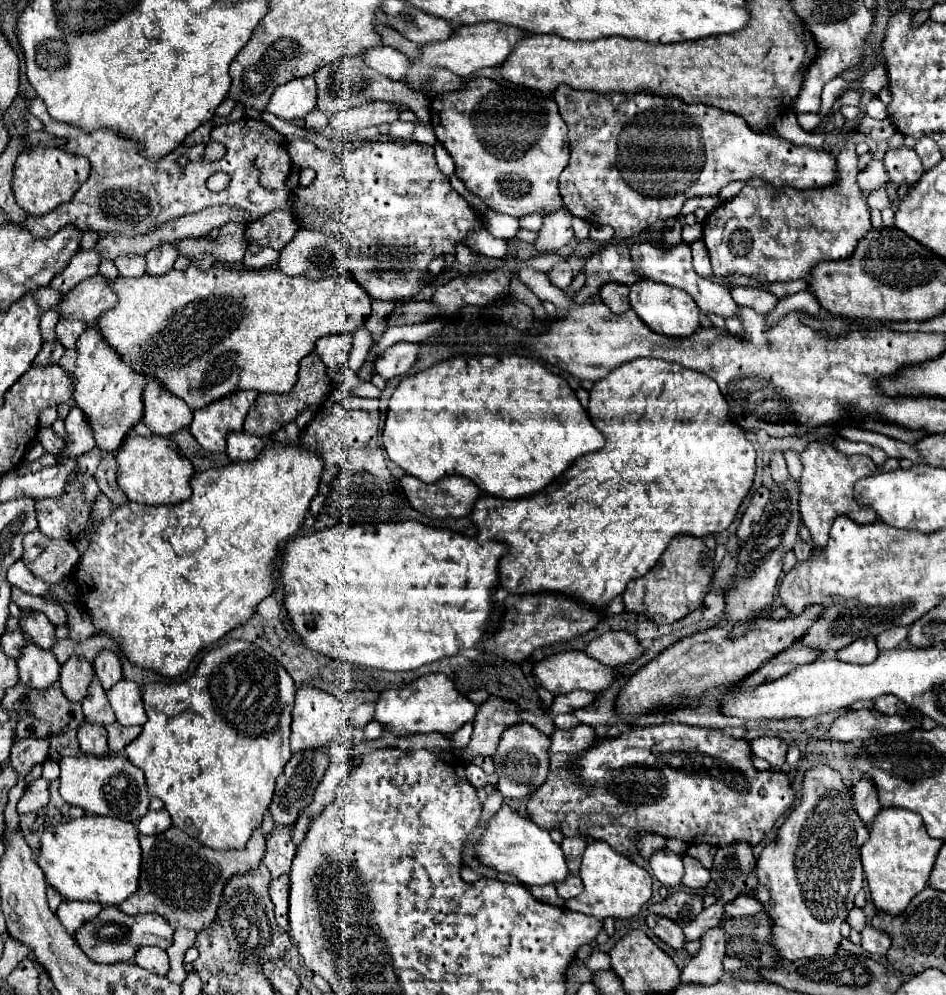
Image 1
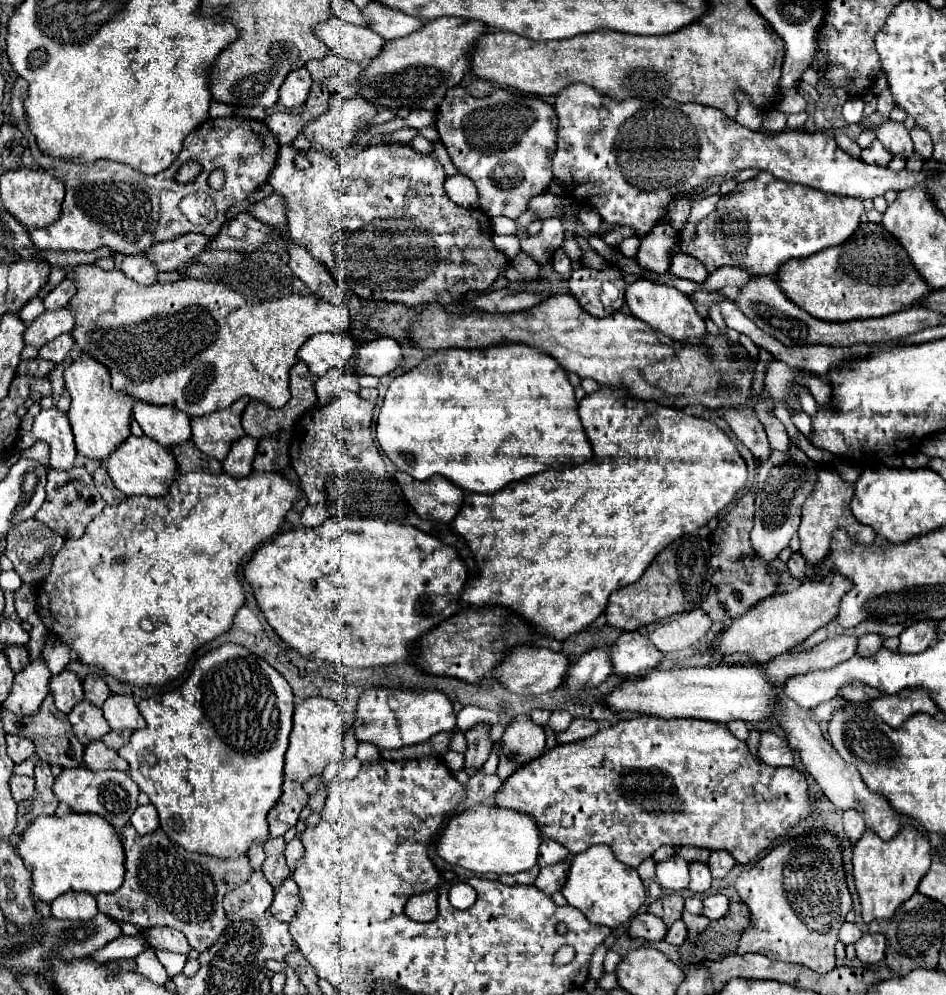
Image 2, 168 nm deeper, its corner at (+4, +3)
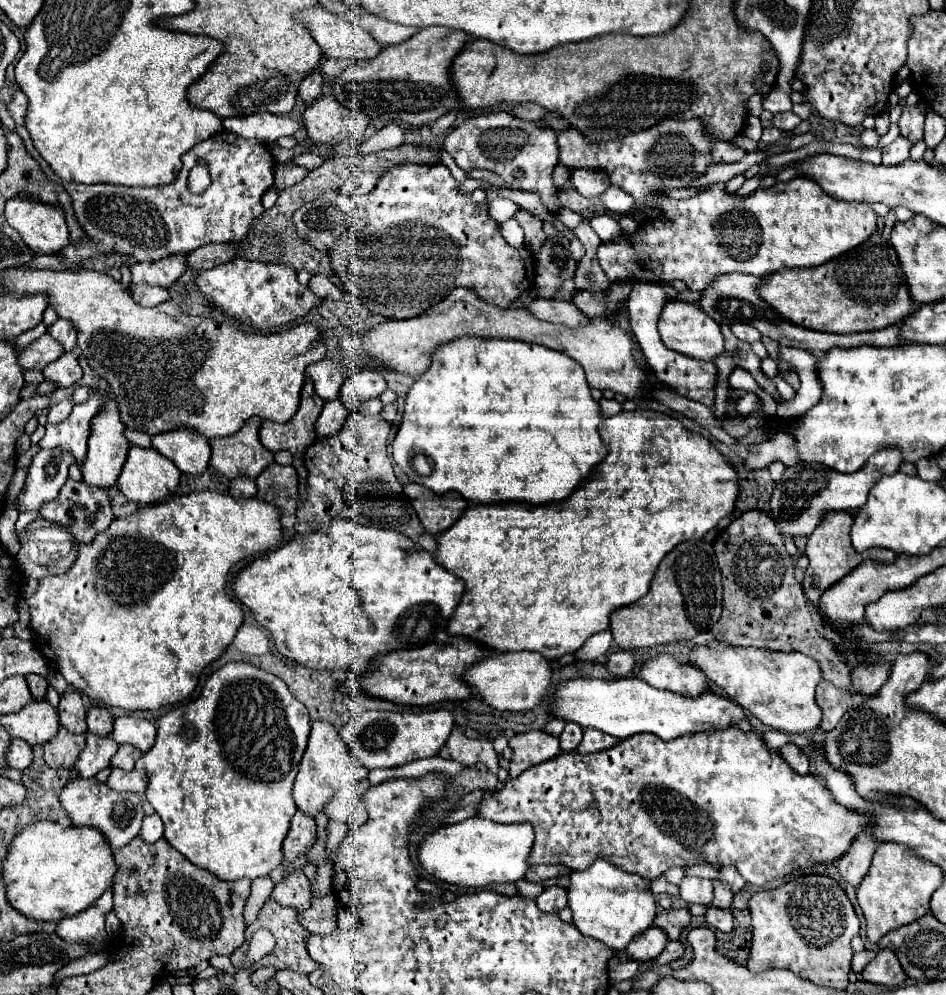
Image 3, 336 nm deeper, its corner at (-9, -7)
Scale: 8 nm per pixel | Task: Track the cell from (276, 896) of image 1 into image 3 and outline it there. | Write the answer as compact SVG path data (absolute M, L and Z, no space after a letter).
M329 894L323 898L313 898L311 906L297 914L297 920L305 930L309 930L313 934L327 934L337 928L339 906L341 904L335 898L335 894Z

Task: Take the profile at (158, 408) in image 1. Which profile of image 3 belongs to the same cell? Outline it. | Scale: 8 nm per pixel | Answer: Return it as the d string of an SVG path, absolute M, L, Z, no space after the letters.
M177 428L153 436L151 442L155 450L175 462L175 466L185 474L201 474L209 464L209 440L199 432Z

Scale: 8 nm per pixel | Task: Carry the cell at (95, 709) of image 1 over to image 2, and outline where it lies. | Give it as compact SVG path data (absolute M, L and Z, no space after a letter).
M84 700L74 706L74 710L68 714L68 720L72 722L72 732L82 746L100 740L110 732L110 726L104 722L102 710L96 706L88 706L88 702Z

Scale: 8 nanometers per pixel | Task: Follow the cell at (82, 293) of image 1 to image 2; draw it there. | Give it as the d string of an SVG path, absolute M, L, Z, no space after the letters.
M66 306L64 310L54 310L54 312L44 312L40 314L34 322L24 332L24 344L28 346L44 346L46 342L54 340L56 336L70 332L74 326L74 318L70 308Z

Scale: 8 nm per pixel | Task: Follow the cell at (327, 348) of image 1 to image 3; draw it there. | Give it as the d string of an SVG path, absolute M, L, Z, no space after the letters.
M325 358L321 362L313 362L307 366L307 376L313 380L315 392L323 400L339 398L339 388L345 380L345 374L347 374L347 366L331 360L331 358Z

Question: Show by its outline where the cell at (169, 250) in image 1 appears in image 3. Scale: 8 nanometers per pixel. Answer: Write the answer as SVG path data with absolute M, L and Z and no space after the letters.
M139 284L131 292L133 292L133 298L143 306L155 306L155 304L161 304L169 298L169 292L165 288L149 286L149 284Z

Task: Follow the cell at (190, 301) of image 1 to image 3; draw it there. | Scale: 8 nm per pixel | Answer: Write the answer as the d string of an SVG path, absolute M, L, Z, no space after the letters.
M5 270L5 278L1 280L11 292L15 294L25 294L25 292L47 292L49 294L49 302L55 306L59 316L65 316L67 320L71 320L77 328L77 346L81 348L83 354L87 354L89 364L93 366L93 370L109 384L111 392L117 396L119 408L121 408L121 420L125 422L127 428L131 430L145 430L147 434L157 434L157 432L167 432L173 428L191 428L199 434L203 434L205 438L217 438L217 436L229 436L235 434L247 418L251 416L259 416L263 420L273 420L273 422L287 422L291 420L291 416L297 412L299 408L299 390L305 382L305 368L311 362L323 360L327 356L327 346L325 346L325 338L323 332L319 330L317 324L299 324L295 328L283 330L283 332L275 332L275 334L257 334L257 332L243 332L235 322L231 320L215 320L215 318L207 318L207 316L195 316L195 314L187 314L181 304L167 300L161 302L159 306L153 308L145 308L141 304L137 304L133 300L133 294L121 284L115 282L111 276L107 276L105 272L95 272L95 270L77 270L77 272L69 272L69 270Z

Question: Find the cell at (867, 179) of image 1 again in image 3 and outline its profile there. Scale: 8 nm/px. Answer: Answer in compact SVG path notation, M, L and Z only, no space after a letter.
M897 138L895 142L891 142L885 150L883 150L883 164L885 166L893 166L893 164L901 164L909 158L909 150L911 144L905 138Z

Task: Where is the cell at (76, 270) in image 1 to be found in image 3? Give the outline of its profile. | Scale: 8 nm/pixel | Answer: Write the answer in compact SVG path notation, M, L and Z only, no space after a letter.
M57 318L57 322L53 322L53 324L47 328L47 332L65 346L65 352L69 352L69 350L75 348L77 330L75 330L73 322L69 322L69 320L65 320L65 318Z

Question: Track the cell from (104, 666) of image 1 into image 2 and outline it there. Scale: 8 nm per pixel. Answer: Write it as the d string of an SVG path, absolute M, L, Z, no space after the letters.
M90 676L90 678L84 680L84 700L88 700L90 704L94 704L94 706L100 708L108 696L110 696L110 690L104 684L104 680L94 678L94 676Z

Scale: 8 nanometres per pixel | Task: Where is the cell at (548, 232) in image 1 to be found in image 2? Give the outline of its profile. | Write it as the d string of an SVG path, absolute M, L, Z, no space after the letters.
M548 218L544 220L542 230L536 236L520 238L522 250L534 258L536 264L548 264L552 260L552 254L556 248L564 242L564 226L560 218Z

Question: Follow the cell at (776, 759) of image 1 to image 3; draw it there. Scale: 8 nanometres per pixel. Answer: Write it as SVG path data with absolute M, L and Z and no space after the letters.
M785 744L781 750L779 750L779 754L783 756L783 760L797 772L797 774L807 774L809 772L809 758L807 758L807 754L801 750L801 748L797 748L795 744Z

